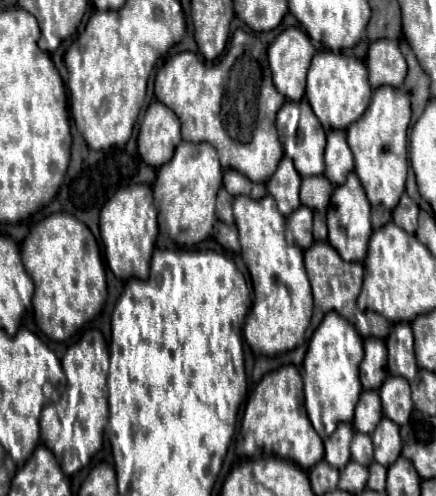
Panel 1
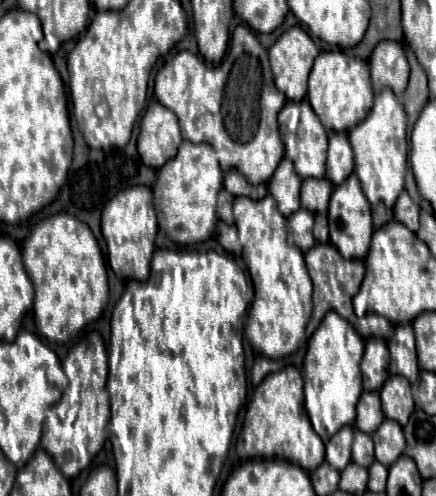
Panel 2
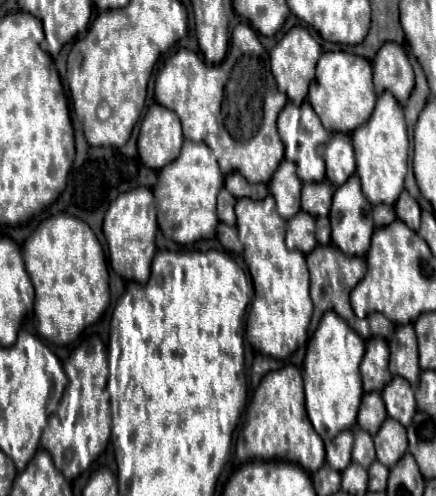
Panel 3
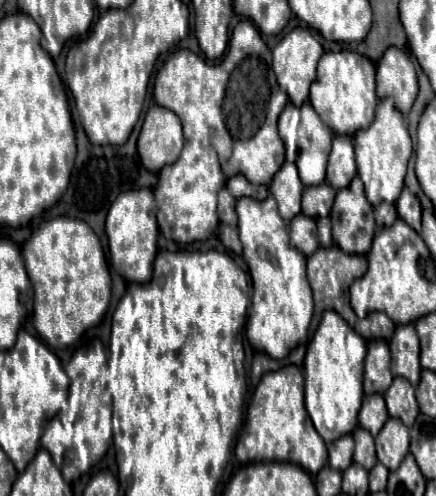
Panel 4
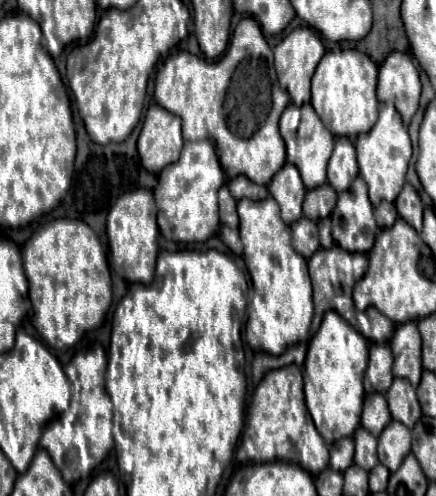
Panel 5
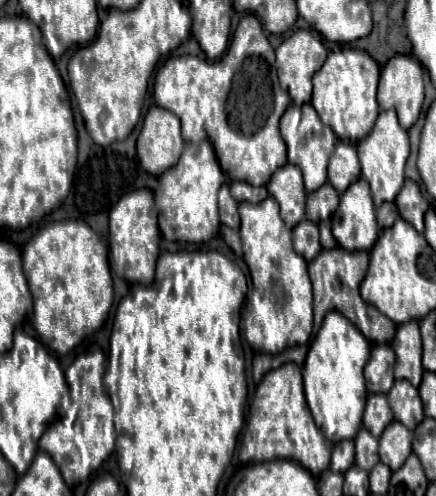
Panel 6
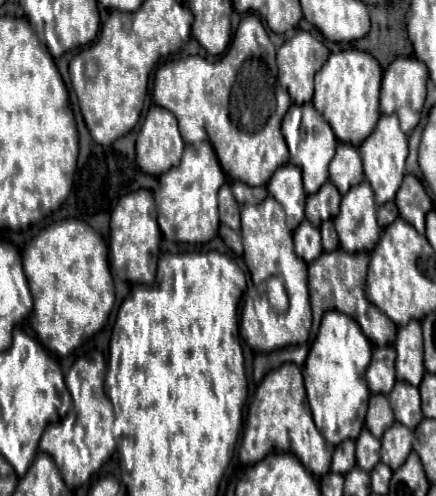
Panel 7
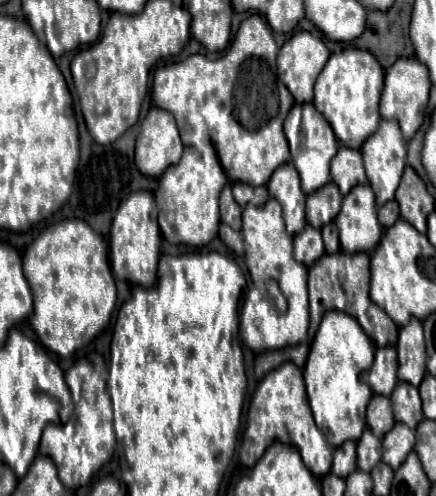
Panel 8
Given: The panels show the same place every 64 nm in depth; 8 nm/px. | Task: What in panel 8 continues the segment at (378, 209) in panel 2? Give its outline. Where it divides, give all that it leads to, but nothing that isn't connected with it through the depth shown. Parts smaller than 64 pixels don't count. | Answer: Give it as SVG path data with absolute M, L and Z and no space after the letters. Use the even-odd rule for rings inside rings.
M390 200L388 204L384 204L384 206L378 210L378 220L380 220L380 224L382 224L384 228L392 226L398 218L400 218L400 212L398 212L396 200Z

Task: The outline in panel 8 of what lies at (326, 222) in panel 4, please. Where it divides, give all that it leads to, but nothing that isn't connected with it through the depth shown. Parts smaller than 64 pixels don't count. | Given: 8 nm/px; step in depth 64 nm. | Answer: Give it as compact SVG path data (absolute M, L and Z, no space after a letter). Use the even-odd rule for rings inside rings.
M334 222L322 226L320 232L322 232L322 238L324 238L324 248L326 248L326 252L338 252L338 250L340 250L340 242L338 242L338 232L336 232Z

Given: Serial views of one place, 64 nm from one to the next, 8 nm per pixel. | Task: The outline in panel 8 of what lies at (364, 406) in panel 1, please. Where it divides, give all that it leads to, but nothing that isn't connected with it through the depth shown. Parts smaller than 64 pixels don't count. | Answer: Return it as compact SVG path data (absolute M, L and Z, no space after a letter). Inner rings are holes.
M374 394L368 404L368 428L376 438L382 438L384 432L388 432L394 426L394 414L390 406L390 398Z

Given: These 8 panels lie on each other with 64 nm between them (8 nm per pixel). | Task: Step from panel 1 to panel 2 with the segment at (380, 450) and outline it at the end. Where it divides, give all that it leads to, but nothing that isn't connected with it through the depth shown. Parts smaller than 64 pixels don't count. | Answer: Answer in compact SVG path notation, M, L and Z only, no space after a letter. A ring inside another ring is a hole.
M384 420L380 428L372 434L372 440L376 446L376 460L384 466L394 464L406 446L402 426L394 420Z

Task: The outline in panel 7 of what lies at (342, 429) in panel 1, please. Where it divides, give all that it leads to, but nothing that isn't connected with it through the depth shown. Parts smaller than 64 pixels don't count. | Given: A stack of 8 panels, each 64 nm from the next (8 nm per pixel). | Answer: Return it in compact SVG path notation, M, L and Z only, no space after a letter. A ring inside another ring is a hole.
M344 440L344 444L338 444L334 448L330 470L346 474L356 466L356 456L354 456L354 440Z

